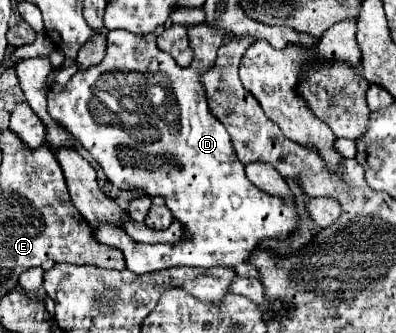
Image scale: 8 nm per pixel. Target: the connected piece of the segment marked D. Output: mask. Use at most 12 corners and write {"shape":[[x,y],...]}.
{"shape":[[108,33],[48,89],[108,181],[164,197],[184,243],[92,226],[138,275],[236,267],[300,225],[248,181],[200,75],[230,33]]}

